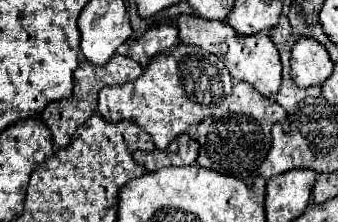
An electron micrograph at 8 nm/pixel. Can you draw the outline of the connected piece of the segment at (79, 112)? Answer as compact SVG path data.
M114 55L106 65L94 65L90 61L82 61L76 71L74 71L74 91L68 99L62 101L54 101L50 105L46 105L46 109L42 111L42 121L48 125L48 129L52 131L52 141L56 147L66 147L70 143L70 137L74 135L74 131L96 111L96 97L98 91L104 85L116 85L116 83L128 83L138 79L142 73L142 67L138 65L138 61L134 61L128 55Z

